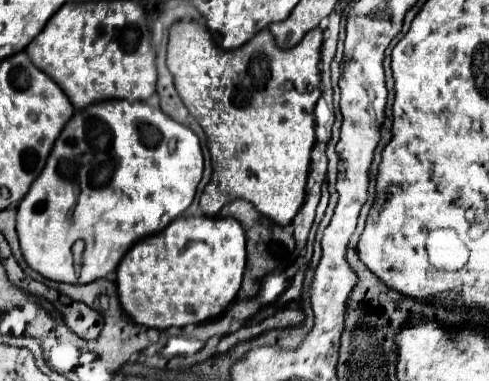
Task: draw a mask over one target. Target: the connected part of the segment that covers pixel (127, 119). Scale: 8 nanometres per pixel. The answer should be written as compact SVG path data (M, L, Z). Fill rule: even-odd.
M116 99L76 111L60 133L44 171L18 205L16 227L26 263L42 277L60 283L92 283L94 279L108 277L132 245L156 235L190 207L202 179L202 167L204 159L198 137L148 103ZM78 239L86 243L86 249L80 273L74 273L72 245Z

